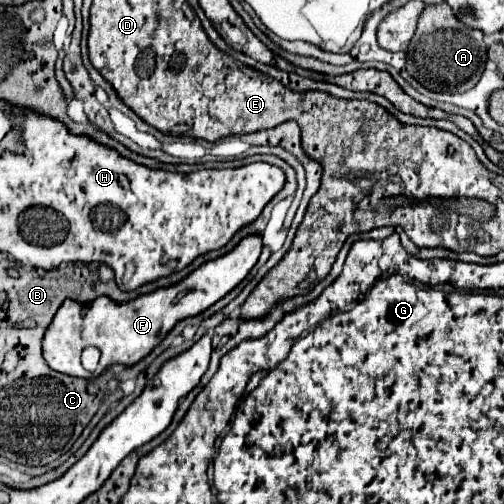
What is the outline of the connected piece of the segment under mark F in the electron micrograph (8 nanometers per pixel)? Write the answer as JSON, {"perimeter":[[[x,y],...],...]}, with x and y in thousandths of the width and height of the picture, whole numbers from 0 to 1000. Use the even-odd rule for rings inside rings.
{"perimeter":[[[504,462],[504,466],[488,466],[456,502],[401,522],[369,554],[337,569],[317,569],[302,581],[278,585],[254,601],[230,601],[218,597],[218,589],[194,589],[163,605],[155,597],[131,593],[115,613],[115,621],[107,625],[87,669],[91,720],[107,736],[147,748],[167,748],[167,752],[194,748],[222,720],[242,720],[242,724],[274,720],[329,669],[329,661],[345,649],[349,637],[401,621],[421,601],[440,593],[452,577],[460,577],[508,526],[516,498],[520,498],[520,466]],[[171,685],[187,685],[202,696],[194,732],[183,744],[159,720],[159,700]]]}

